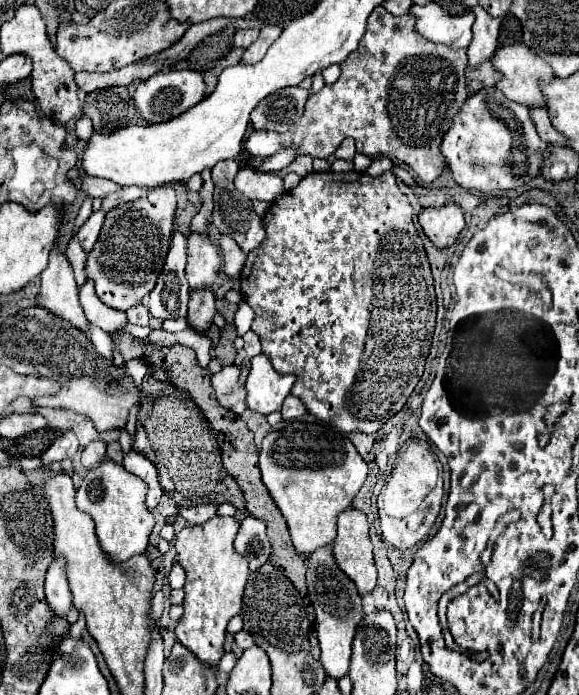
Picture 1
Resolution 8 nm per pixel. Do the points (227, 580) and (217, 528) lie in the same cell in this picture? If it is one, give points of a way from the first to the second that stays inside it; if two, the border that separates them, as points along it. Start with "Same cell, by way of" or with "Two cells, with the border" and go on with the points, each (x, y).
Same cell, by way of (216, 554)

